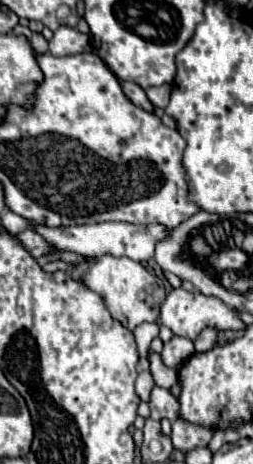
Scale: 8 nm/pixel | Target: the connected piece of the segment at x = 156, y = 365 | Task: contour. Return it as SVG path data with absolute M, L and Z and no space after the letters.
M152 351L148 353L148 359L150 359L150 371L152 371L152 375L154 375L156 385L158 385L158 387L164 387L164 389L170 389L170 387L178 381L176 371L164 367L162 361L160 361L160 355L156 355L156 353L152 353Z

